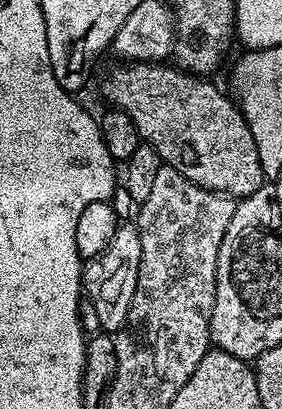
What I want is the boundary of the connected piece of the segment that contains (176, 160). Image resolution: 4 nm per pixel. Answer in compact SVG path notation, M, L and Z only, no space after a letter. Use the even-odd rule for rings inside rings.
M135 61L118 63L107 75L102 93L110 100L109 104L113 108L122 109L130 116L138 129L139 138L157 151L163 165L170 165L180 171L180 175L205 189L224 193L235 199L251 197L264 183L256 139L252 139L252 131L242 110L210 81L213 80L187 73L185 69L170 63Z

